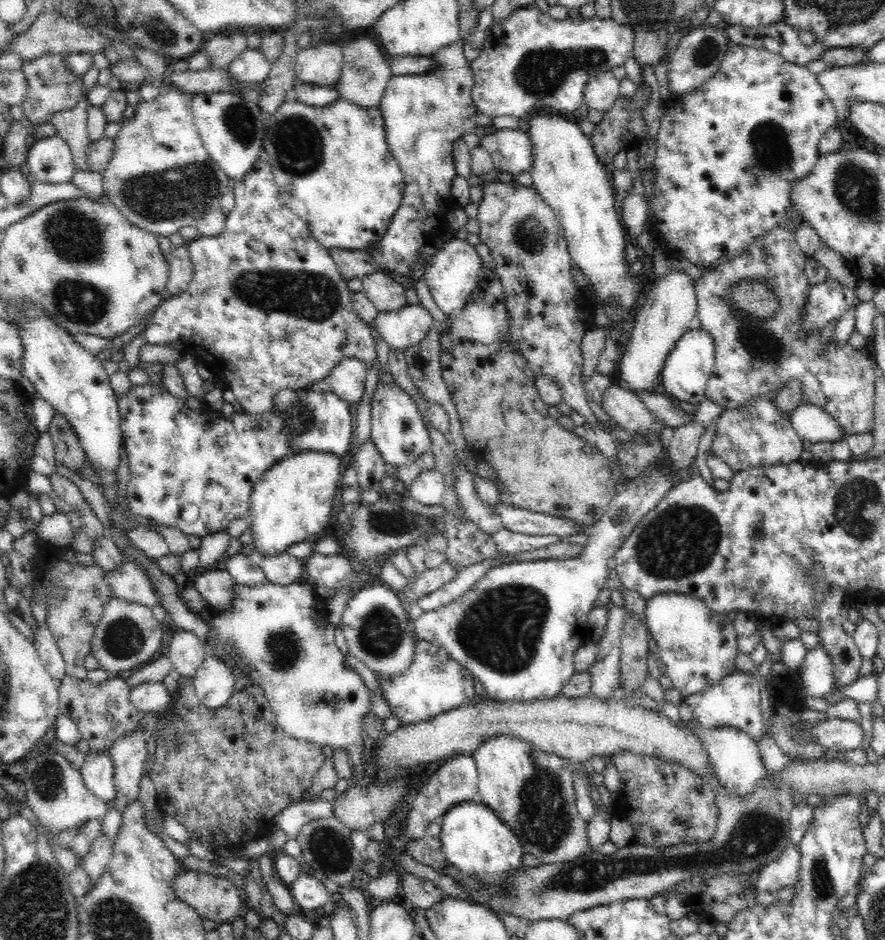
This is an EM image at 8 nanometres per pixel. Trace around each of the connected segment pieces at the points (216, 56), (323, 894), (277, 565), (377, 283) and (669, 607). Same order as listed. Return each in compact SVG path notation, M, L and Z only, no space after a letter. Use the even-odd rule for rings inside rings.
M242 29L216 33L213 38L206 41L204 51L210 57L208 69L223 69L245 49L248 48L248 32Z
M300 873L288 887L303 912L329 907L330 894L324 888L324 884L308 873Z
M285 552L276 556L261 556L260 568L268 582L285 585L305 579L305 561Z
M378 270L367 274L362 280L363 291L382 312L394 312L408 305L405 297L405 289L394 281L388 272Z
M660 593L647 599L645 619L662 657L664 674L672 679L678 698L702 694L736 671L740 637L727 613L716 612L685 594Z

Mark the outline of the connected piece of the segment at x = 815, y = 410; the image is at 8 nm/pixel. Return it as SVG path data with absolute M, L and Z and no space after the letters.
M802 403L791 412L791 423L796 434L808 442L846 440L846 434L825 411L814 405Z

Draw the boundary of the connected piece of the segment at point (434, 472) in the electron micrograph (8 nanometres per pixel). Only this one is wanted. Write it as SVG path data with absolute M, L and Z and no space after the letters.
M435 467L424 470L407 486L406 495L426 506L441 504L446 492L446 479Z

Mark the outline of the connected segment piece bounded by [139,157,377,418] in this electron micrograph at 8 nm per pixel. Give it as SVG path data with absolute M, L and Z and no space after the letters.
M258 157L254 161L253 167L246 172L245 177L235 182L233 192L235 195L235 208L227 215L224 231L210 237L197 236L186 243L194 264L194 274L186 292L162 301L162 304L146 318L139 330L142 330L140 333L144 335L144 342L148 344L163 345L166 342L180 342L185 351L194 352L198 359L211 369L215 375L214 381L219 384L225 384L225 388L233 391L242 411L252 418L256 418L256 416L266 414L266 412L270 412L274 408L274 398L276 398L276 394L280 390L290 389L297 391L302 390L302 388L313 388L316 383L326 380L327 376L330 376L331 370L345 358L357 358L369 368L374 366L376 364L377 339L372 325L363 322L354 311L351 290L346 285L348 280L342 276L329 250L322 247L312 237L306 222L303 222L286 205L281 190L273 180L270 163Z

